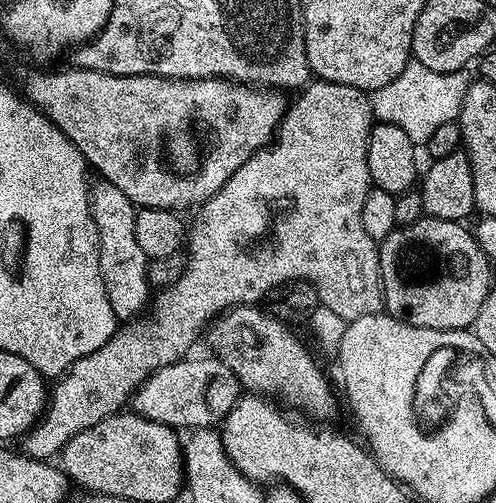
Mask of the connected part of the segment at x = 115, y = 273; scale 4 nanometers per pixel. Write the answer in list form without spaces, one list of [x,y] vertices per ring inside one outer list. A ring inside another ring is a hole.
[[[101,179],[99,183],[91,185],[90,199],[92,217],[98,226],[100,239],[102,282],[106,286],[106,294],[110,298],[110,306],[114,310],[117,321],[131,322],[137,319],[150,304],[150,292],[148,296],[150,261],[146,254],[142,254],[142,245],[138,243],[134,230],[138,208],[130,198],[126,198],[126,194],[122,194],[122,190],[118,190],[118,186],[114,186],[106,179]]]

